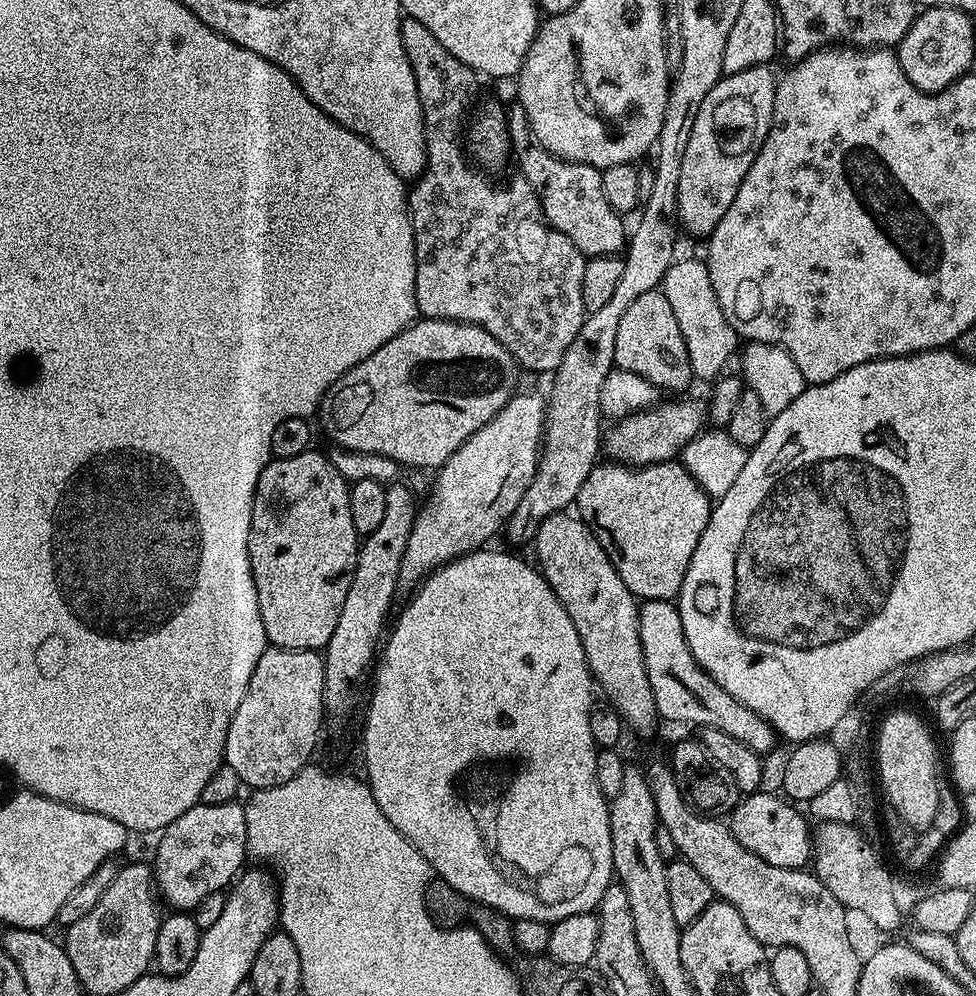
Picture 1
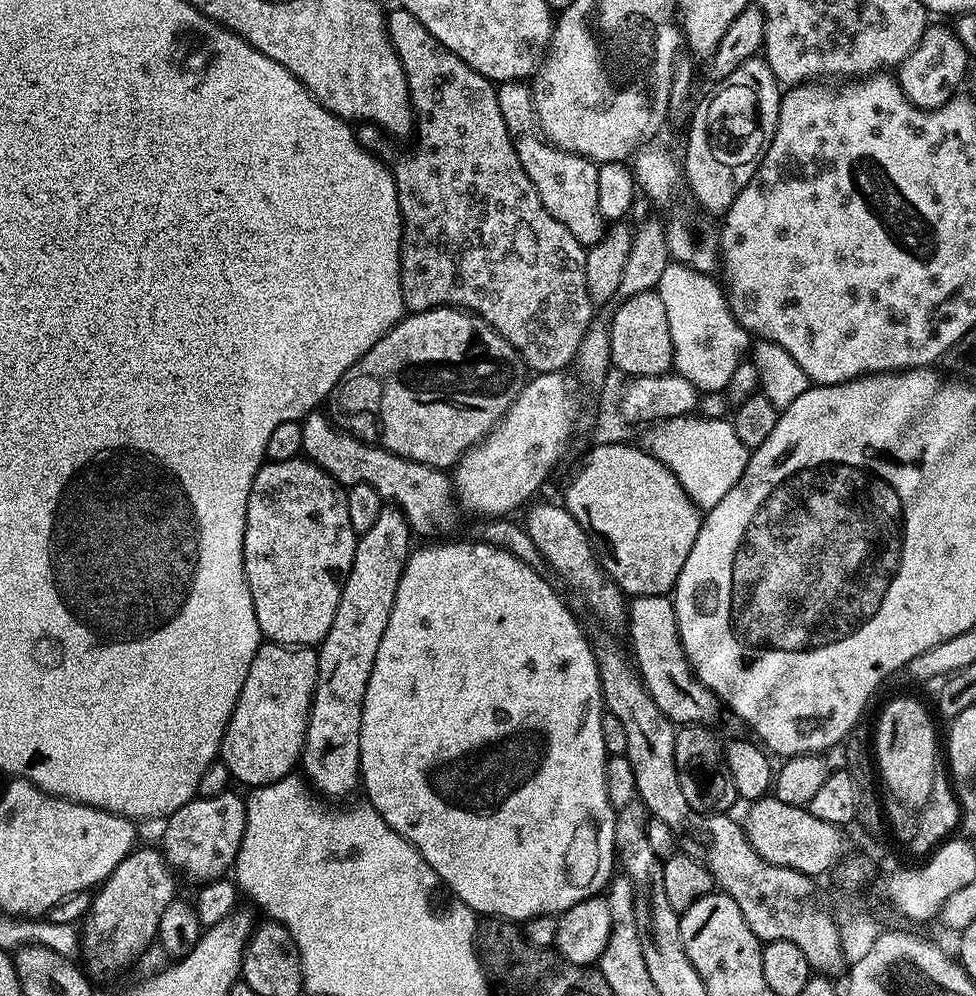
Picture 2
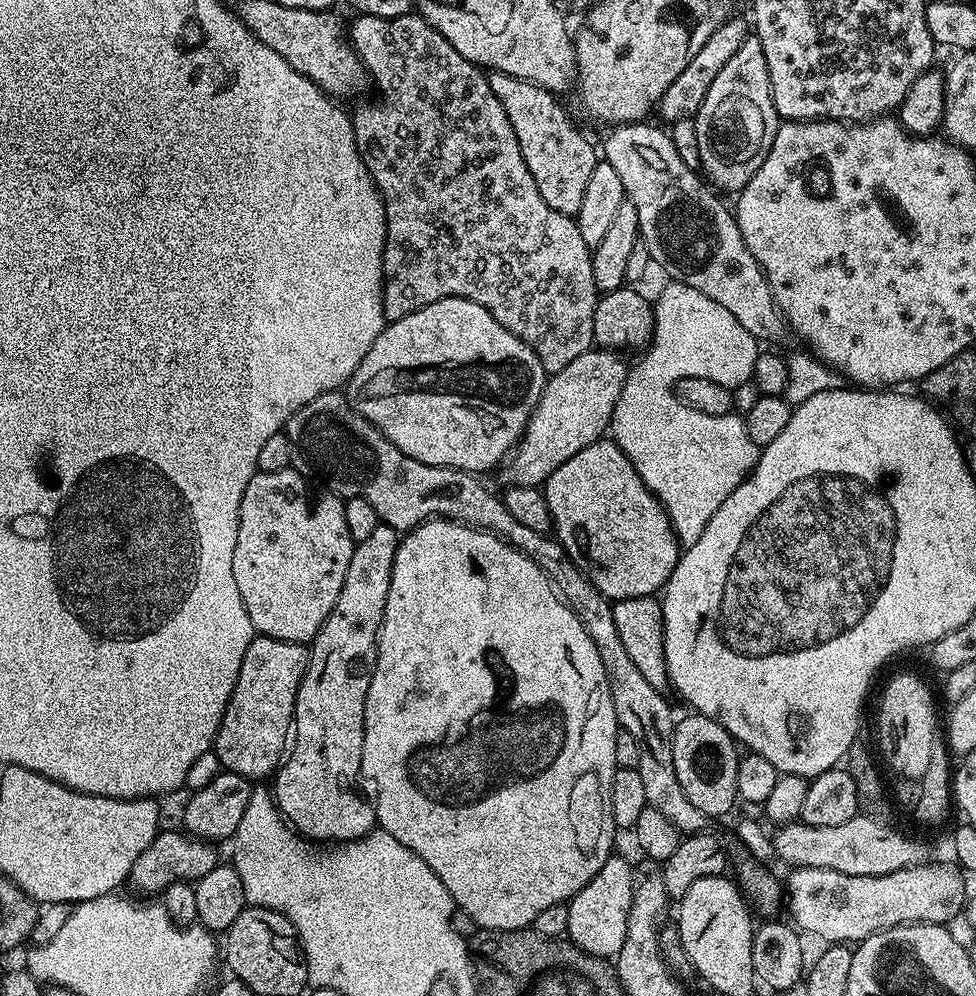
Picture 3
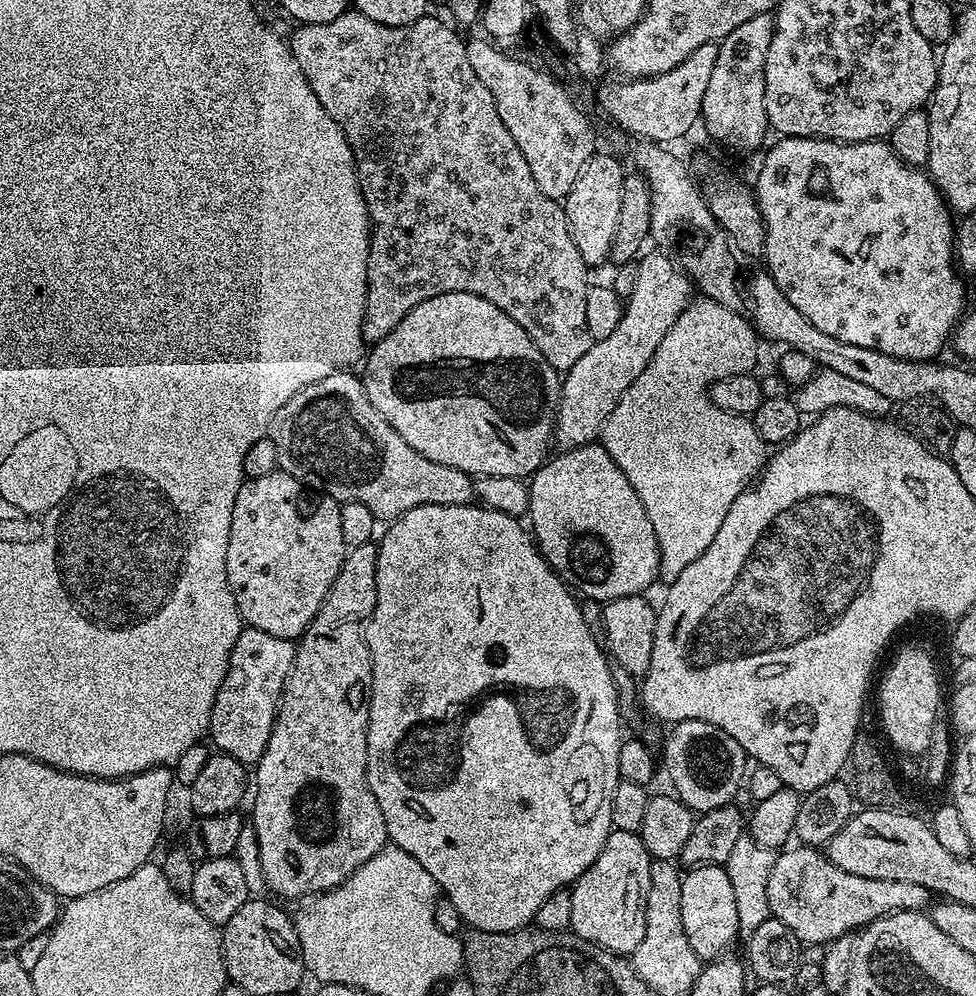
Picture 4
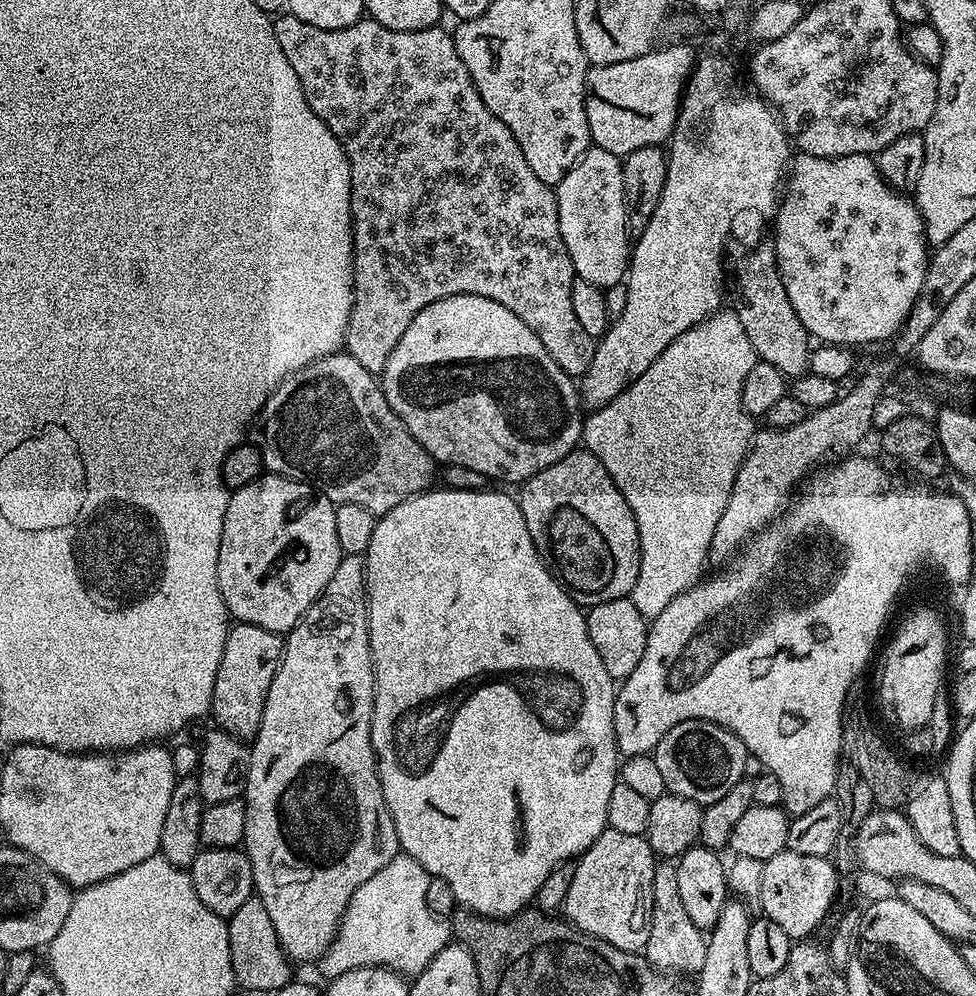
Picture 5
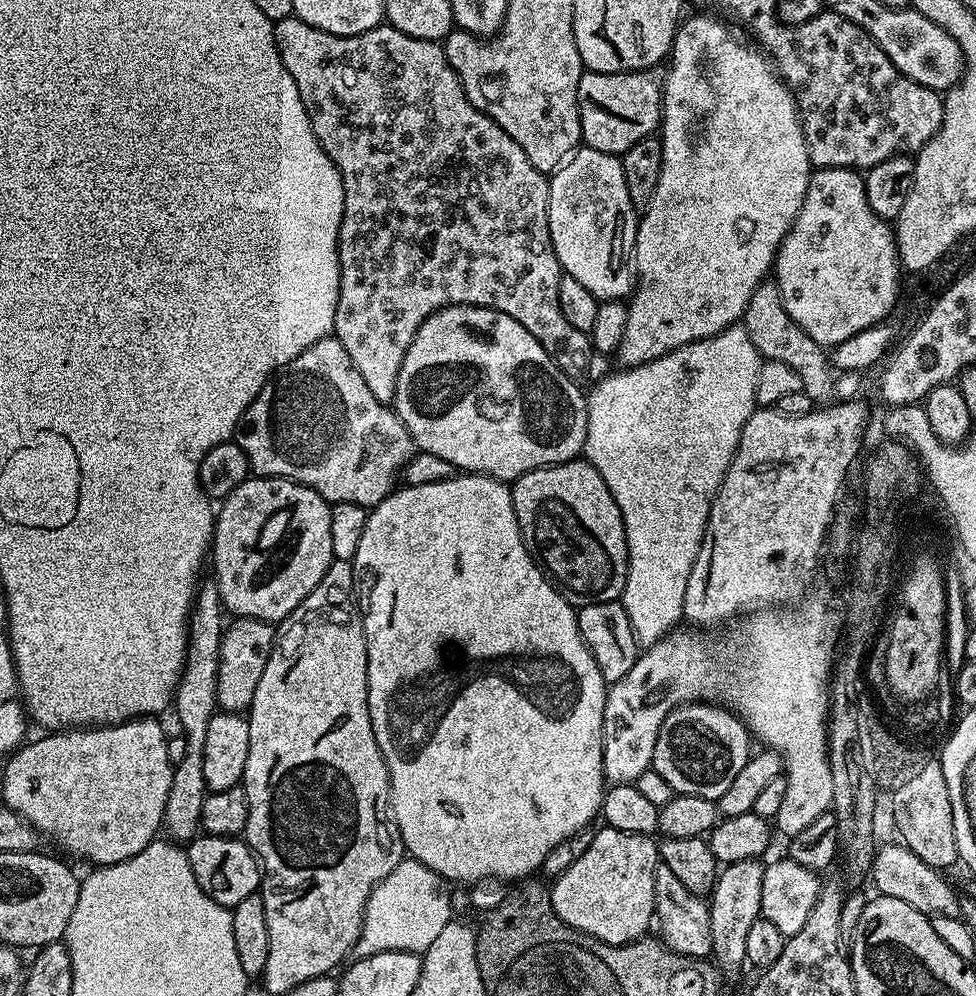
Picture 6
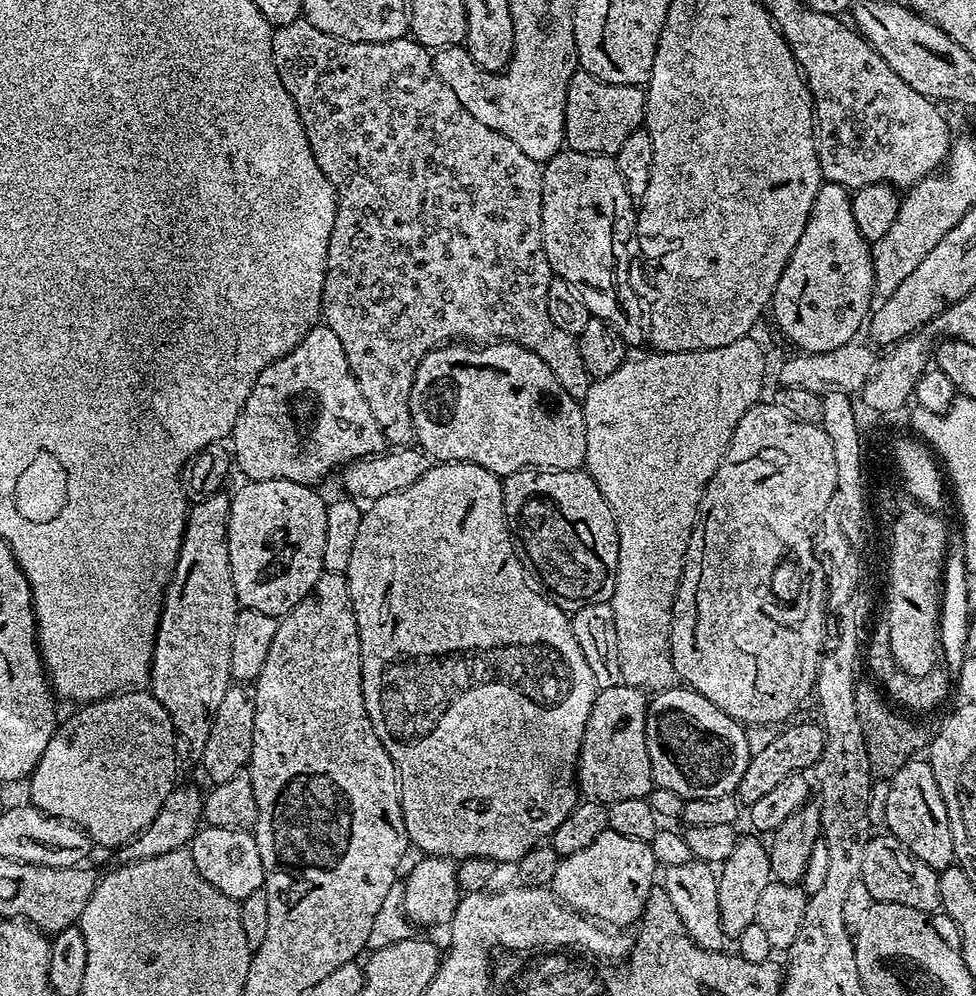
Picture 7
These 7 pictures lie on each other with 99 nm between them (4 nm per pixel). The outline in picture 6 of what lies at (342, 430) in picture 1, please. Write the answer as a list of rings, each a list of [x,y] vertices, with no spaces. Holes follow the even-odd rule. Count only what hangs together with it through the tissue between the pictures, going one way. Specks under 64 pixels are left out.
[[[455,304],[430,314],[430,318],[422,322],[418,334],[414,334],[406,350],[406,358],[402,358],[402,366],[398,372],[394,411],[401,422],[408,427],[413,445],[419,451],[434,454],[453,464],[457,470],[463,470],[468,474],[492,476],[496,480],[515,482],[518,477],[524,476],[527,472],[533,472],[535,468],[550,468],[553,464],[565,464],[566,461],[575,460],[583,453],[588,421],[588,397],[585,389],[580,389],[576,384],[579,383],[565,374],[553,362],[550,354],[546,354],[538,338],[534,338],[534,334],[530,334],[530,330],[522,326],[522,322],[510,318],[510,314],[502,314],[493,308],[483,308],[473,304]]]

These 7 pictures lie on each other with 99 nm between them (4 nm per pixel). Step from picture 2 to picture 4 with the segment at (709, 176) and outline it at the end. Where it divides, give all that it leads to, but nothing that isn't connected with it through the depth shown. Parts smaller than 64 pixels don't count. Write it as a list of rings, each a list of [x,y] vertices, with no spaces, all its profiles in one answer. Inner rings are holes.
[[[763,12],[754,18],[749,18],[747,22],[742,22],[742,26],[734,26],[734,30],[730,30],[730,34],[726,34],[724,40],[719,41],[720,49],[718,50],[718,62],[714,62],[714,74],[710,74],[710,86],[706,86],[706,98],[702,98],[702,128],[708,131],[708,136],[712,140],[717,140],[724,148],[729,148],[732,152],[752,152],[764,140],[764,135],[769,135],[768,119],[766,118],[766,102],[764,101],[764,67],[768,58],[768,47],[770,46],[770,38],[772,31],[776,25],[775,19],[769,13]]]

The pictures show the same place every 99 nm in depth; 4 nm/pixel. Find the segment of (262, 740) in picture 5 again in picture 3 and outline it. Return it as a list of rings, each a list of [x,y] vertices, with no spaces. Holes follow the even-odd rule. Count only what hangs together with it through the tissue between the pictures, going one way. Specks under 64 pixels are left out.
[[[380,524],[366,538],[355,541],[350,566],[346,566],[346,582],[342,582],[342,594],[338,594],[334,610],[330,610],[326,622],[322,622],[318,634],[310,641],[308,669],[298,686],[294,739],[286,759],[274,773],[274,795],[281,816],[301,836],[312,842],[361,840],[378,824],[376,809],[369,801],[367,804],[360,797],[356,780],[360,776],[362,762],[366,694],[370,690],[370,678],[374,674],[376,641],[380,635],[380,624],[384,620],[392,567],[400,541],[401,537],[396,529],[388,524]]]

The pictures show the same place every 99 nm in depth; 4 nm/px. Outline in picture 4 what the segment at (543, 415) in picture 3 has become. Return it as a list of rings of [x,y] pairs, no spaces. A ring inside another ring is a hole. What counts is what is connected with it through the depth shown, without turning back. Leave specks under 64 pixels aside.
[[[655,254],[656,256],[645,255],[636,264],[638,270],[638,282],[634,286],[634,294],[626,297],[624,304],[624,317],[614,326],[614,330],[606,338],[593,342],[590,350],[574,362],[574,366],[568,369],[562,380],[562,399],[560,410],[556,414],[556,430],[554,433],[555,443],[561,449],[580,448],[583,444],[591,444],[597,439],[606,422],[610,418],[610,410],[618,406],[622,394],[630,390],[634,378],[646,370],[650,358],[654,358],[654,350],[662,346],[662,338],[666,338],[666,330],[678,322],[678,314],[689,304],[694,296],[694,285],[667,256]]]

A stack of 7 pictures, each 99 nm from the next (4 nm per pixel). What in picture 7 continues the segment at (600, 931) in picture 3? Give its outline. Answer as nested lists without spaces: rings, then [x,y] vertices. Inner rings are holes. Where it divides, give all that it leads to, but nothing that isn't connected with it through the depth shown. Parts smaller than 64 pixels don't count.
[[[611,830],[598,834],[586,850],[578,850],[578,854],[563,857],[556,867],[556,873],[550,885],[556,896],[569,908],[580,912],[605,926],[616,930],[627,929],[627,924],[635,925],[644,915],[646,898],[654,886],[654,879],[658,876],[658,861],[652,853],[652,845],[647,840],[626,838],[626,834],[618,834]]]

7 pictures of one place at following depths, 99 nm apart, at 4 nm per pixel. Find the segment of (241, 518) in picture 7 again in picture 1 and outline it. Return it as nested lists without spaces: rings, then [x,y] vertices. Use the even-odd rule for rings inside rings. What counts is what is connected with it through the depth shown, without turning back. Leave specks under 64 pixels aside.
[[[309,450],[302,454],[294,454],[294,458],[271,459],[262,470],[256,483],[256,493],[252,499],[252,525],[248,539],[248,553],[254,586],[258,594],[258,610],[262,614],[262,626],[268,635],[269,645],[290,650],[306,650],[315,652],[328,647],[330,634],[334,634],[334,626],[338,626],[338,614],[342,614],[342,602],[346,602],[346,590],[350,590],[350,582],[356,569],[356,554],[360,550],[361,541],[354,530],[354,518],[350,518],[349,481],[333,466],[331,459],[317,450]]]

